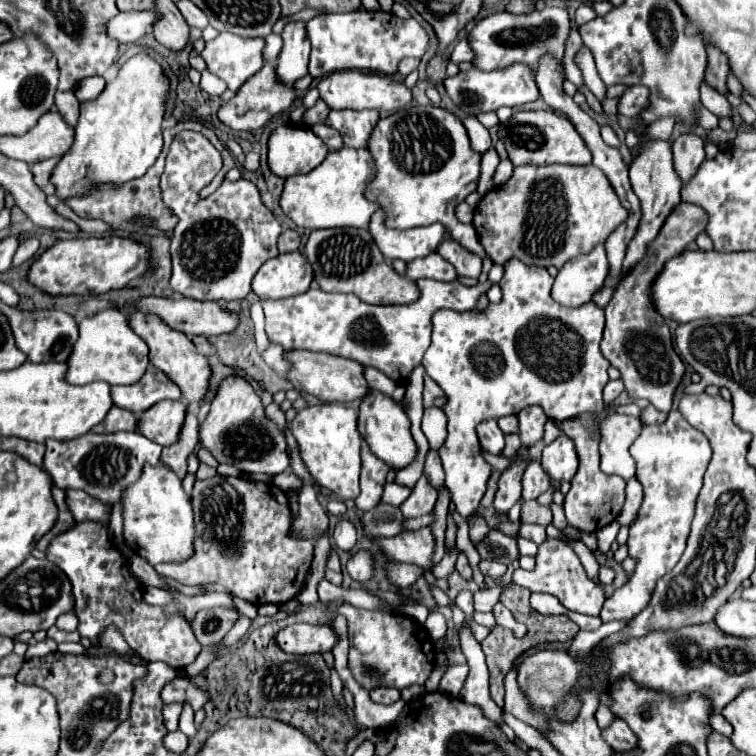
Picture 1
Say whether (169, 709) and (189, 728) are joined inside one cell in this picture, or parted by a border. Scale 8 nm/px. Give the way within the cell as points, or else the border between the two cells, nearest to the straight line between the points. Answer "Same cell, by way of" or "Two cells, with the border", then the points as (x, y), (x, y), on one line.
Two cells, with the border (178, 730), (179, 719), (183, 710), (183, 703)

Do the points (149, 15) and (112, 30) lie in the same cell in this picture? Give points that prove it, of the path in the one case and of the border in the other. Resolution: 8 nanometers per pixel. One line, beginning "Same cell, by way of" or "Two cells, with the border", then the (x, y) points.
Same cell, by way of (130, 23)

